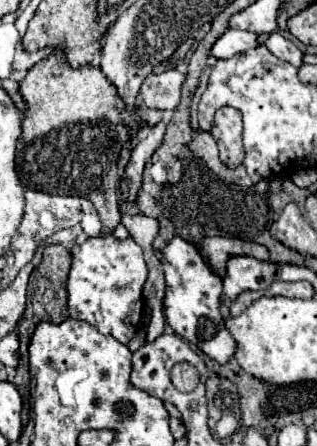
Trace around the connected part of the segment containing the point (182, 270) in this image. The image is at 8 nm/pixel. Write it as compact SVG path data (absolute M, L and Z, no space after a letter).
M174 237L162 251L162 267L166 279L166 295L164 295L164 315L176 335L196 345L208 357L218 363L226 363L236 349L236 341L226 331L222 315L220 315L220 295L222 295L222 279L206 265L196 245Z

